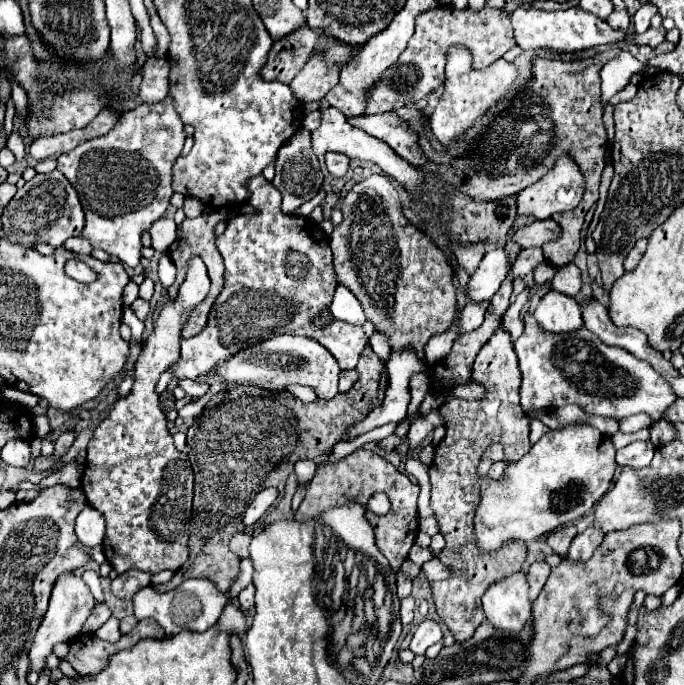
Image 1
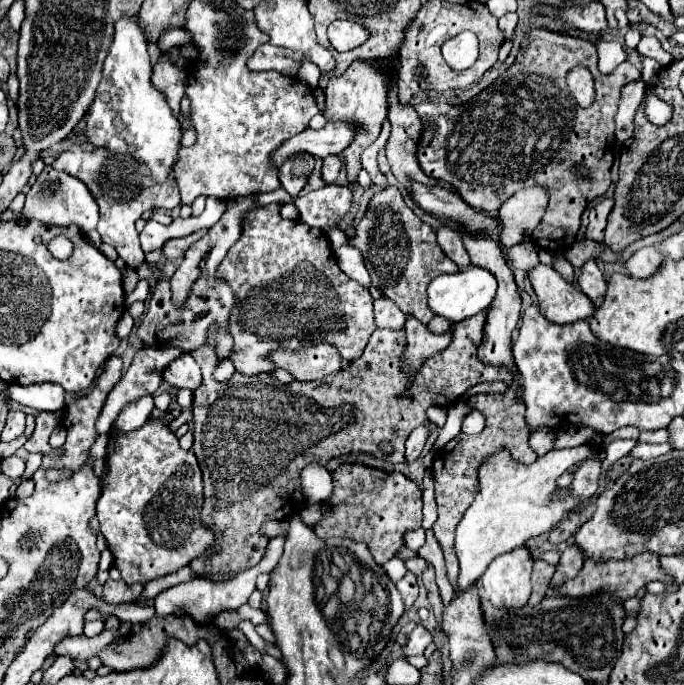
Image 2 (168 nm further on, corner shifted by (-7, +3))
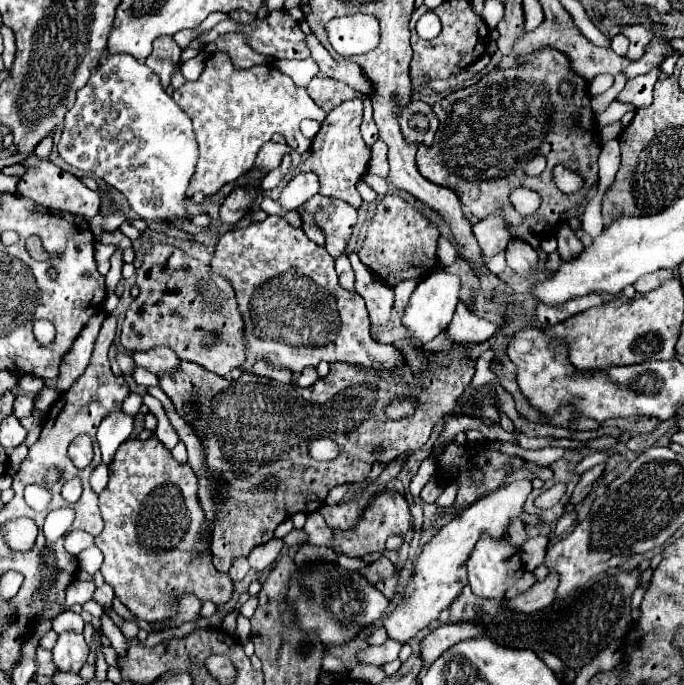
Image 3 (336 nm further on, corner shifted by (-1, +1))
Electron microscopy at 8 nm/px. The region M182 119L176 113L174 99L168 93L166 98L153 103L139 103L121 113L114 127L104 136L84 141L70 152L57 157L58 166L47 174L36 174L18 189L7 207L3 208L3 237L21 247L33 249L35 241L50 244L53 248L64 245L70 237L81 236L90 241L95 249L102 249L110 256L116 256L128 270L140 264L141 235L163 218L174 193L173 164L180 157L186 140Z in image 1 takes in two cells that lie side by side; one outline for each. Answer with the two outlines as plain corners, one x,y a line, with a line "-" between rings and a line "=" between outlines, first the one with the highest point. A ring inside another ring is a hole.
168,93
166,98
153,103
139,103
132,109
121,113
114,127
104,136
84,141
70,152
57,157
55,170
58,170
69,180
82,203
85,212
85,225
81,237
90,241
95,249
102,249
110,256
116,256
128,270
133,270
140,264
141,235
163,218
166,208
169,207
174,193
173,164
180,157
182,146
186,140
182,119
176,113
174,99
=
54,169
47,174
36,174
17,191
7,207
3,208
1,220
5,239
33,249
35,241
55,248
64,245
70,237
81,236
85,212
76,189
60,171

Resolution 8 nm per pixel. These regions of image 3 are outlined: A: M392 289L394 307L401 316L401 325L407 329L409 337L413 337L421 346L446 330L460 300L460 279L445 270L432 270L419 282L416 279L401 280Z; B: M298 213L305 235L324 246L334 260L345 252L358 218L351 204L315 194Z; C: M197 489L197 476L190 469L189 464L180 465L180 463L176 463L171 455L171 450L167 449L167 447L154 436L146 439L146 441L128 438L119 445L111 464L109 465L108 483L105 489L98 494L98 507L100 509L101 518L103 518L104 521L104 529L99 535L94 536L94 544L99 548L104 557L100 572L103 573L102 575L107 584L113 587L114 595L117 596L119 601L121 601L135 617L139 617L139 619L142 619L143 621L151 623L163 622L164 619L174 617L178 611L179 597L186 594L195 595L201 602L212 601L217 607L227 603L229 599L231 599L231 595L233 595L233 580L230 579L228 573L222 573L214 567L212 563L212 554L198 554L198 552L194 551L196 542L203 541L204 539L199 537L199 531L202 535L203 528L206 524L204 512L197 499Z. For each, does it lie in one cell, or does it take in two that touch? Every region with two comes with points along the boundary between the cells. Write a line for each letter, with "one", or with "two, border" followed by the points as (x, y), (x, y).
A: two, border (418, 282), (408, 296), (401, 316)
B: two, border (302, 207), (305, 207), (314, 216), (316, 224), (321, 228), (325, 239), (324, 246)
C: one

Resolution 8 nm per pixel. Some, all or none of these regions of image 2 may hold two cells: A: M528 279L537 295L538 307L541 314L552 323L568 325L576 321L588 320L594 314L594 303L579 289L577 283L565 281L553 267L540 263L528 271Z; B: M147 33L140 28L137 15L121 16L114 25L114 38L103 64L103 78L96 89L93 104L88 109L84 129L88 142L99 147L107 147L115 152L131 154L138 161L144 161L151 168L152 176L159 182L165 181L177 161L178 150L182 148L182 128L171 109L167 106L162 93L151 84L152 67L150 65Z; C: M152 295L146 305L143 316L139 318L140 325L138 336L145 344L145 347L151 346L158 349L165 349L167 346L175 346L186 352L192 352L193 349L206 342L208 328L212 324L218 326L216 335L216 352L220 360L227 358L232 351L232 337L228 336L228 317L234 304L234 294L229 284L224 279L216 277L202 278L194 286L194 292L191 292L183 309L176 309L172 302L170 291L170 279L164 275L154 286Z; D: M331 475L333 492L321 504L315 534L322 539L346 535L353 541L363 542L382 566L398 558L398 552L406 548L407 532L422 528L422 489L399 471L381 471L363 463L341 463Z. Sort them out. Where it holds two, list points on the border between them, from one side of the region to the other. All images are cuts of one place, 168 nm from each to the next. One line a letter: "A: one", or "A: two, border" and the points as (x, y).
A: one
B: one
C: one
D: one

